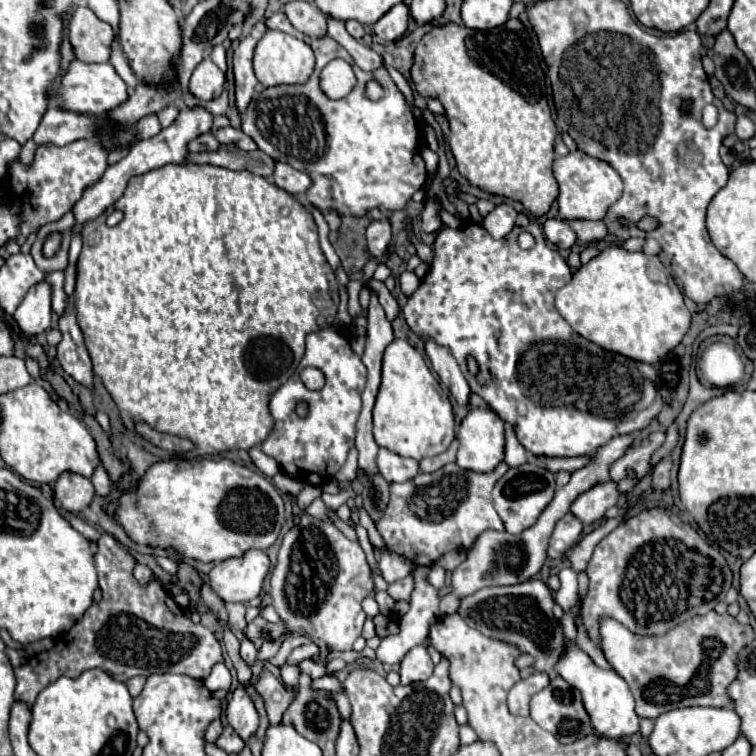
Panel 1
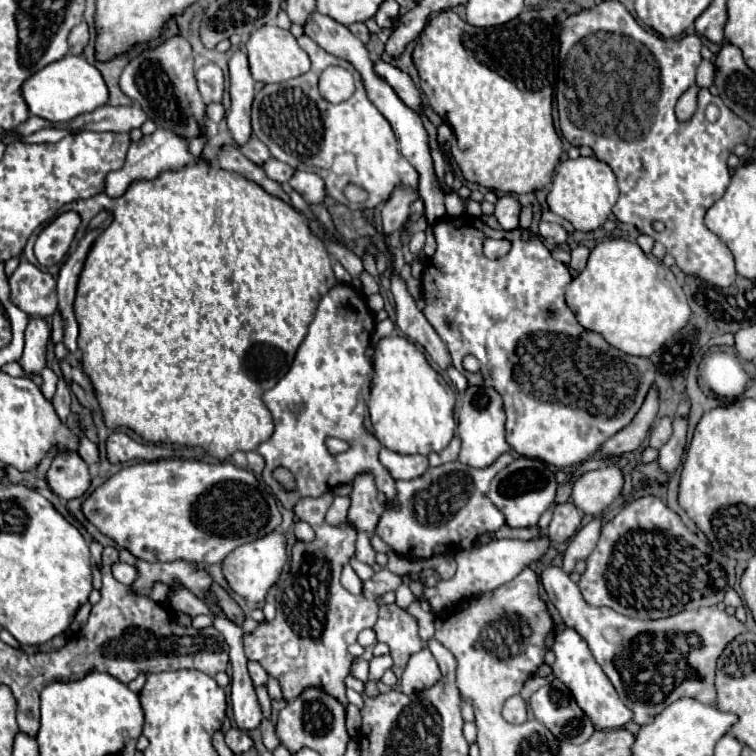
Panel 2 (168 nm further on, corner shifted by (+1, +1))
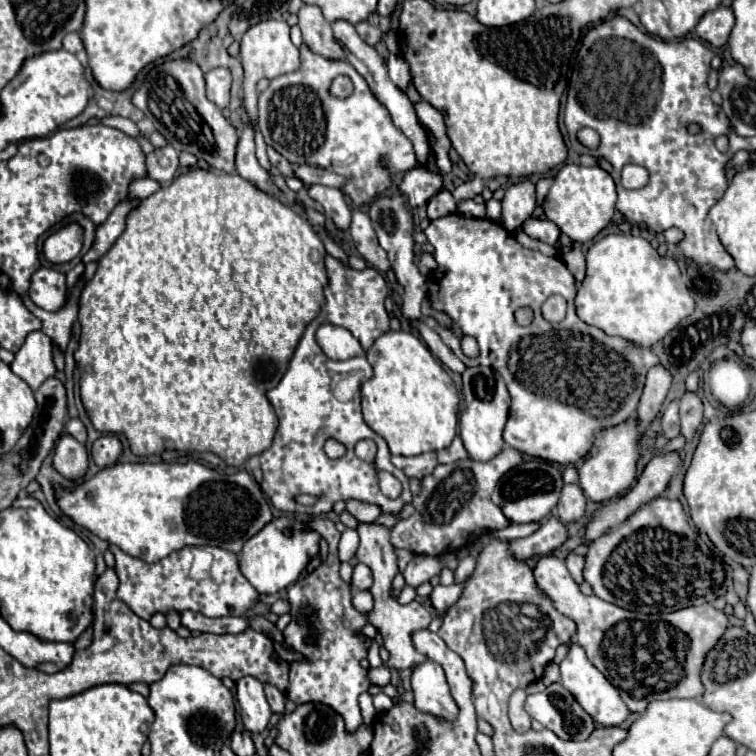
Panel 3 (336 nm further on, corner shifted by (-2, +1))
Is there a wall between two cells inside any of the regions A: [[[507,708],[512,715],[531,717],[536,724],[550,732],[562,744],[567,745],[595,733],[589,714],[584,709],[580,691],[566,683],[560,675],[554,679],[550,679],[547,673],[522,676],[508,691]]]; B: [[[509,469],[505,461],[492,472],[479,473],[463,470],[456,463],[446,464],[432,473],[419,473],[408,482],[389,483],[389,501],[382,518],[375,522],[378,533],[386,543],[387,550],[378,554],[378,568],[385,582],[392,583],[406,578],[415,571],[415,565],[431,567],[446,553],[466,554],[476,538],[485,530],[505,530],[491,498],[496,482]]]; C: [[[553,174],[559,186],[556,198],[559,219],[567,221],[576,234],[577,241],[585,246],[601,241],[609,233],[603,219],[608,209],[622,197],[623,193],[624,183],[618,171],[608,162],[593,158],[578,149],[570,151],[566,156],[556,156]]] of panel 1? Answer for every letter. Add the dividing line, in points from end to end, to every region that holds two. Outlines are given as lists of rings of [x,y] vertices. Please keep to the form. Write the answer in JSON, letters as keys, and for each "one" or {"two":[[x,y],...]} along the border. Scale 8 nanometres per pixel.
{"A":{"two":[[551,679],[529,700],[529,716]]},"B":{"two":[[387,549],[406,557],[414,565]]},"C":{"two":[[602,220],[570,219],[567,221]]}}

